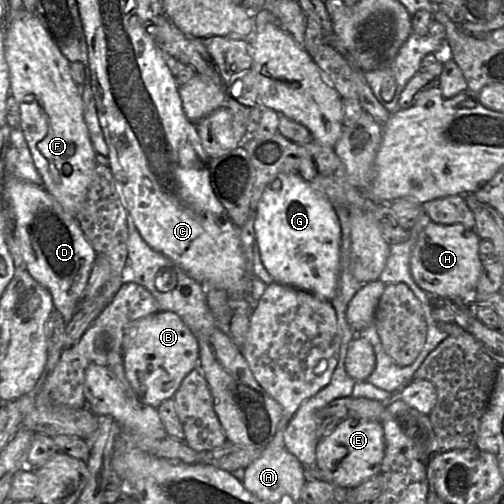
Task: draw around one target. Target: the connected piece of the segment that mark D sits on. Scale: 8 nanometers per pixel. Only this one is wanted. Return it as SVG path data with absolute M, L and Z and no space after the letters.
M5 170L1 193L13 219L15 237L18 238L26 270L51 293L54 309L61 313L66 323L70 322L79 308L97 253L82 231L77 217L65 211L44 187L9 176Z

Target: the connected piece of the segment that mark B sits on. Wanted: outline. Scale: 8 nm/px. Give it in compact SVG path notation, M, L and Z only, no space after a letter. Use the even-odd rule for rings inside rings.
M159 311L128 328L123 342L123 365L139 401L157 409L163 401L173 398L182 380L199 367L197 337L180 316Z

